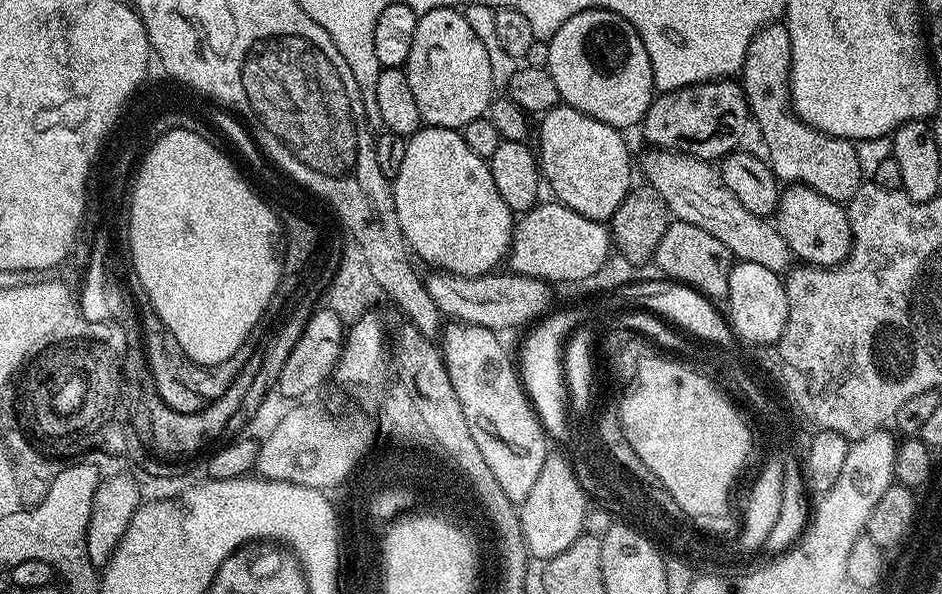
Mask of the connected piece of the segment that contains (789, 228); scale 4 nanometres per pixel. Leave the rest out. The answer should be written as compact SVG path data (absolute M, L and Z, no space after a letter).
M790 184L781 191L774 223L782 238L786 238L786 246L790 246L793 257L813 268L836 268L852 249L847 207L805 184Z

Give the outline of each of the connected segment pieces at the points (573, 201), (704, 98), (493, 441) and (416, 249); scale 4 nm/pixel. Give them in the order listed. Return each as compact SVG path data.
M567 106L550 109L541 120L538 163L543 183L549 184L553 197L570 210L591 220L611 221L634 184L625 133Z
M735 79L707 80L705 84L692 84L688 88L679 88L673 92L660 92L653 99L651 106L646 110L642 121L644 136L649 140L651 147L666 152L681 152L699 160L709 162L719 161L730 152L737 151L744 140L744 135L750 128L750 113L748 100L744 97L744 90Z
M448 322L442 328L442 353L446 370L449 372L449 380L453 383L454 393L461 402L462 413L469 424L474 441L478 444L482 455L500 454L500 474L504 474L506 490L516 490L516 498L526 494L530 486L538 479L546 458L550 455L550 437L544 430L544 423L540 421L540 415L536 413L536 406L528 398L517 365L508 357L504 344L497 333L491 332L477 324L461 324Z
M431 126L421 127L420 131L407 137L406 155L398 170L396 179L391 181L392 193L394 194L394 206L398 210L398 226L402 226L404 231L404 241L407 242L409 249L417 257L420 256L431 267L436 270L453 272L456 276L487 276L495 273L499 264L505 263L506 257L512 247L512 233L514 231L514 213L506 202L502 202L502 194L498 194L498 186L494 186L494 178L488 169L488 161L478 158L470 146L466 146L463 135L455 128L433 128Z

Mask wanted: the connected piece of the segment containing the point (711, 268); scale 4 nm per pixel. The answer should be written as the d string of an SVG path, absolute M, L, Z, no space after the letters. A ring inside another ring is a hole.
M673 219L668 225L666 234L662 234L662 242L658 242L654 265L661 277L675 281L688 288L693 288L713 302L720 302L727 297L730 290L730 270L734 257L714 234L706 234L702 226L690 226L690 222Z

